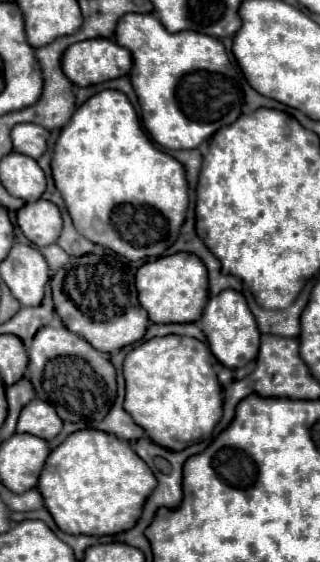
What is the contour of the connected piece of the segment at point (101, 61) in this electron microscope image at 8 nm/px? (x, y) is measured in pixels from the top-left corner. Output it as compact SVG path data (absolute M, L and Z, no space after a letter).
M85 39L69 45L63 53L63 73L77 85L87 87L123 77L131 71L129 49L111 39Z

